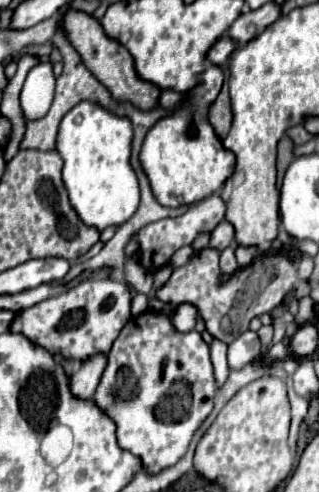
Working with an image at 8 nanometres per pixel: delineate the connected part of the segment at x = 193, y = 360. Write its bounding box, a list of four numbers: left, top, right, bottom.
[93,310,215,474]

